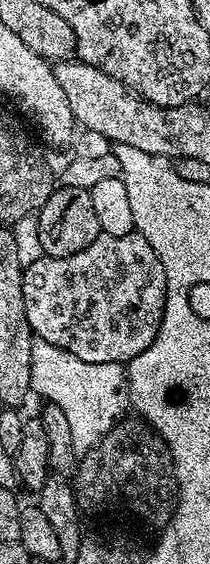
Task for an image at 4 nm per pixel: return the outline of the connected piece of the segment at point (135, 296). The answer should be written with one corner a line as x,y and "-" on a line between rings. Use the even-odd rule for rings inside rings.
101,233
90,247
74,255
42,256
27,265
22,279
24,314
39,340
54,343
86,363
127,363
154,343
164,314
166,287
166,271
154,255
154,247
140,233

